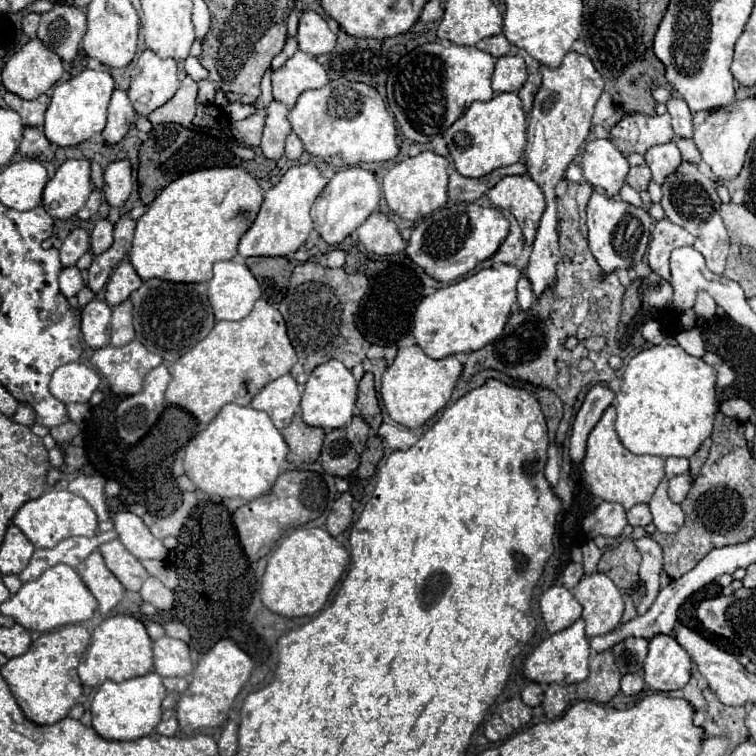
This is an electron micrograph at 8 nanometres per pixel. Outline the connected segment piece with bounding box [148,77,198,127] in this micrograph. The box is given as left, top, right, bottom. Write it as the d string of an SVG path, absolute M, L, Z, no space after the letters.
M186 77L180 83L180 89L176 91L176 95L164 103L162 107L154 109L148 119L152 125L158 123L178 123L184 127L192 127L192 119L196 113L196 105L198 97L198 85L196 81L192 81L190 77Z

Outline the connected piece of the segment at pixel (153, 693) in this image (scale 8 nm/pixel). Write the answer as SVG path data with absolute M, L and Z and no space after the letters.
M150 671L142 677L134 677L122 683L104 681L92 699L92 707L90 707L92 727L100 737L114 741L132 741L150 735L154 727L160 723L160 715L162 715L160 705L164 697L166 697L166 689L162 685L162 677L156 671Z

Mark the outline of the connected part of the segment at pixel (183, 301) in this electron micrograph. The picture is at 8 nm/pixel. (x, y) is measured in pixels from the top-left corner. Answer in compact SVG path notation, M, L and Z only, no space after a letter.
M162 279L144 281L142 287L130 295L134 305L136 341L140 341L148 351L160 355L166 363L176 361L192 349L196 341L202 341L214 325L214 313L206 291L206 283L172 283Z

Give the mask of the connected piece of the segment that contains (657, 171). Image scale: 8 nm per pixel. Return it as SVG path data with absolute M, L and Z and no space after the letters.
M676 143L656 145L644 157L646 157L648 167L652 169L652 179L660 185L666 181L668 175L676 173L676 169L682 163L682 157L680 157L680 151L678 151Z

